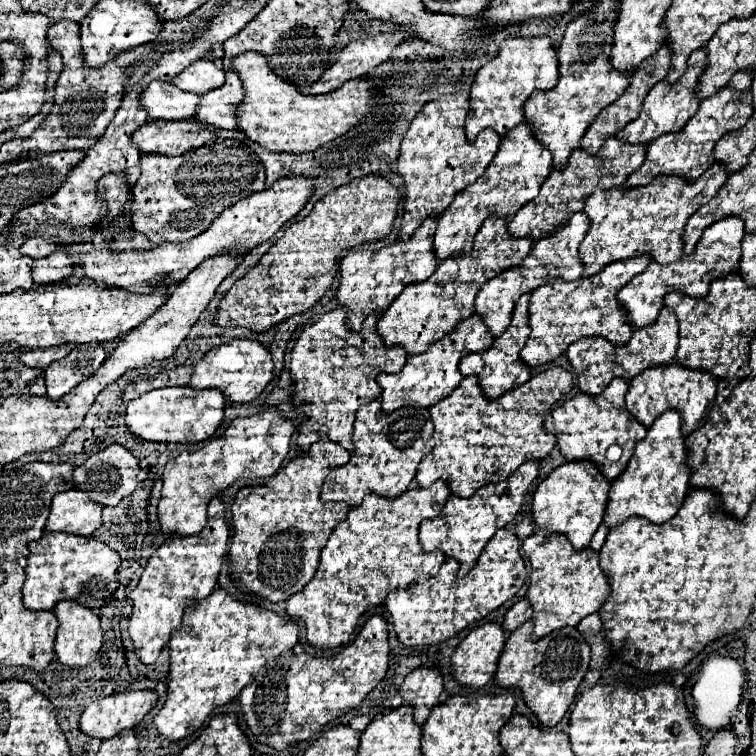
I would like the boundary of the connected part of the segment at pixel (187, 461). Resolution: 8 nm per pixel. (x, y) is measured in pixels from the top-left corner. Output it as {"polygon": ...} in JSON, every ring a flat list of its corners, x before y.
{"polygon":[[267,408,249,418,235,418,221,438,211,440,197,452,181,452,163,470,163,490,157,506,157,516,163,534,195,536,207,520,207,504,239,478,273,476,287,452,295,432,295,420,283,418,275,408]]}

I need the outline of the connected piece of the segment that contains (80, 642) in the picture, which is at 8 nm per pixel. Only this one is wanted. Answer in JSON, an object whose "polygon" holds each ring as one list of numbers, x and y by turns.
{"polygon":[[61,600,53,614,59,620,55,654,61,664,87,666,97,658,103,644,99,616,77,600]]}

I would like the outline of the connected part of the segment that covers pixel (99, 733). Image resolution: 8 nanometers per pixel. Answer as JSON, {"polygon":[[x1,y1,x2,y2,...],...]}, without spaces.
{"polygon":[[137,690,113,694,91,702,81,714,79,730,91,738,109,740,127,728,135,728,157,704,157,692]]}

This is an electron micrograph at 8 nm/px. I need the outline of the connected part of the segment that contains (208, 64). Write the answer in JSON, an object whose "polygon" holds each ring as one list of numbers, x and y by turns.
{"polygon":[[209,58,195,60,189,68,173,78,173,84,185,92,207,94,209,90,221,88,225,84,225,70]]}

